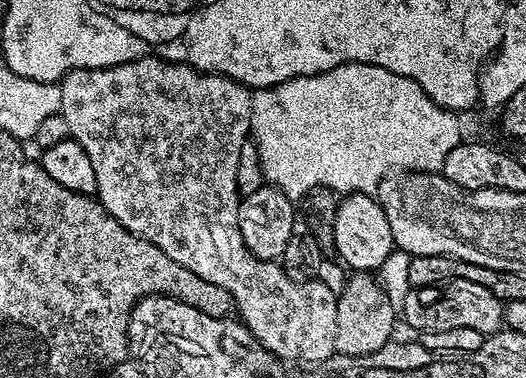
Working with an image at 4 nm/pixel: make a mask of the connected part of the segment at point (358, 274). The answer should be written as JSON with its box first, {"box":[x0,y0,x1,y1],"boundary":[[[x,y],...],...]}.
{"box":[335,271,396,357],"boundary":[[[356,271],[350,276],[352,277],[347,281],[344,290],[339,290],[336,298],[338,324],[335,347],[341,356],[363,357],[380,350],[393,338],[396,307],[371,272]]]}

